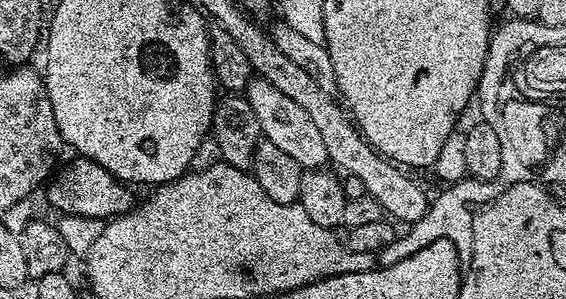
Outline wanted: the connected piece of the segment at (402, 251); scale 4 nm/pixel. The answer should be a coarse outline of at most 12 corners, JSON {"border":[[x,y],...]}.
{"border":[[501,181],[451,183],[425,216],[376,255],[379,267],[448,239],[464,256],[474,211],[492,203]]}

